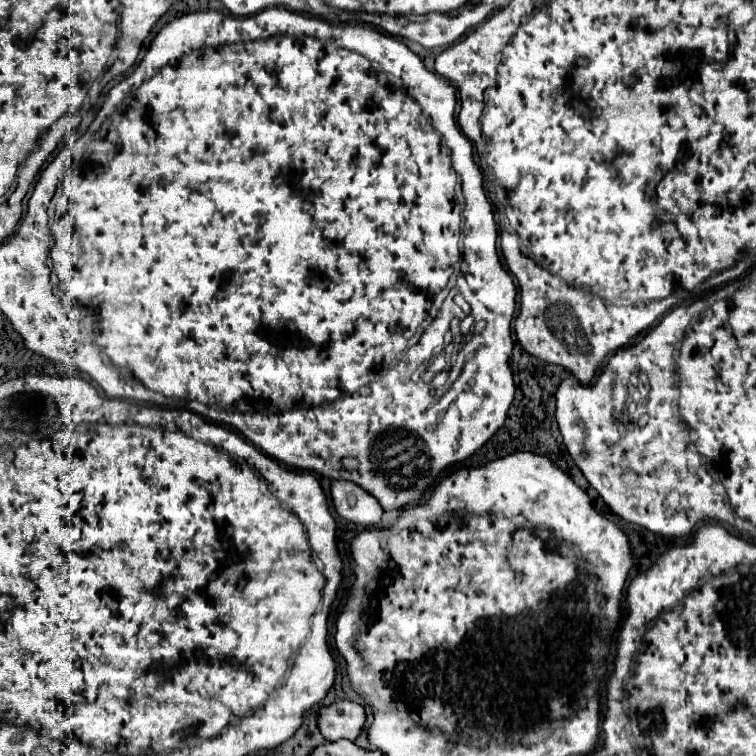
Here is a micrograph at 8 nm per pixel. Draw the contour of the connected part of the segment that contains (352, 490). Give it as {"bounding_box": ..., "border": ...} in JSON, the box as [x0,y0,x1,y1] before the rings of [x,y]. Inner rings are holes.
{"bounding_box":[331,480,383,526],"border":[[[335,480],[331,484],[331,496],[333,496],[335,510],[341,518],[361,526],[377,526],[381,522],[383,510],[379,502],[357,484]]]}

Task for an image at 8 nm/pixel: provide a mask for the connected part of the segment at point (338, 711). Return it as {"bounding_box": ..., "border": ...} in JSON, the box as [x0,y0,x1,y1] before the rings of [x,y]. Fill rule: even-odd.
{"bounding_box":[319,700,365,740],"border":[[[351,700],[335,702],[327,708],[321,708],[319,712],[319,728],[327,740],[357,740],[365,720],[365,708]]]}

